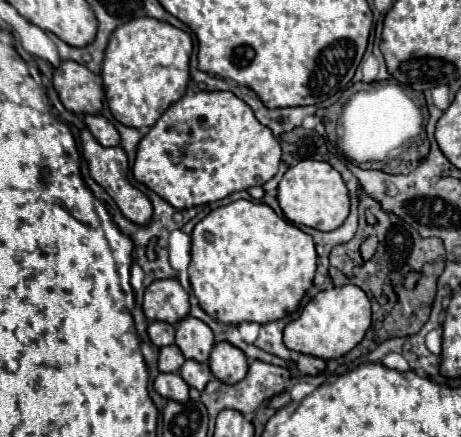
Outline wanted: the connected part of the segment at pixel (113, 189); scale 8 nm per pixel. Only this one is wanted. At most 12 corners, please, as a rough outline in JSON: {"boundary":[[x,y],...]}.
{"boundary":[[80,132],[90,176],[128,220],[148,224],[152,204],[128,180],[120,146]]}

